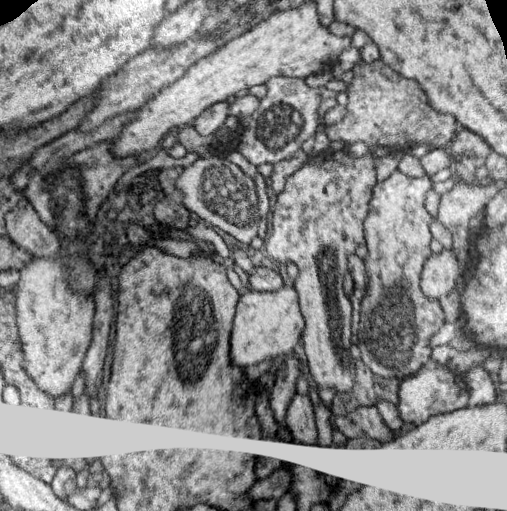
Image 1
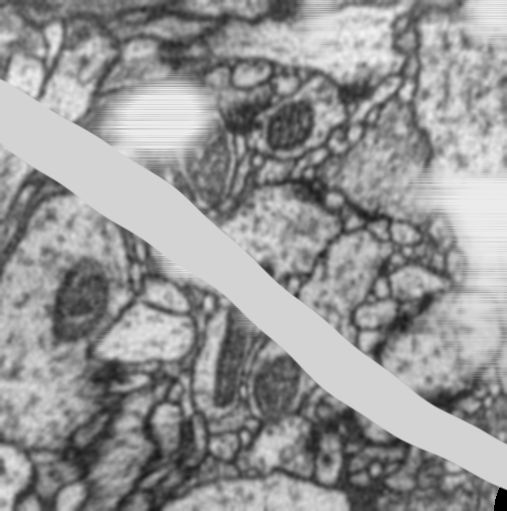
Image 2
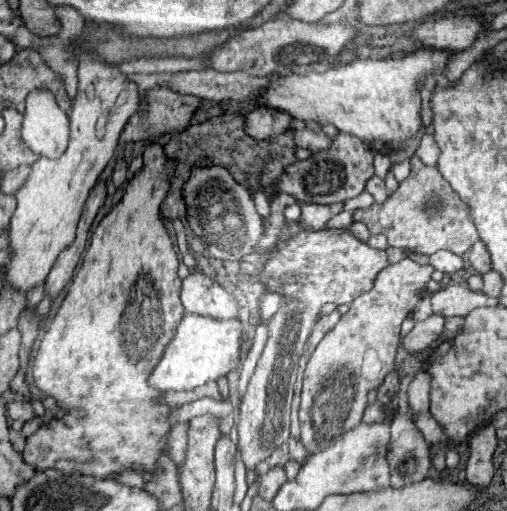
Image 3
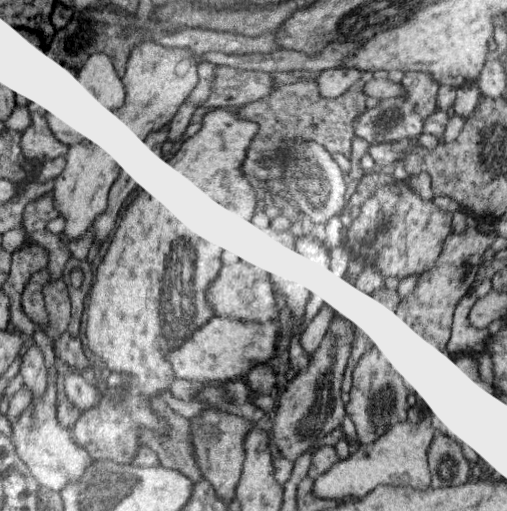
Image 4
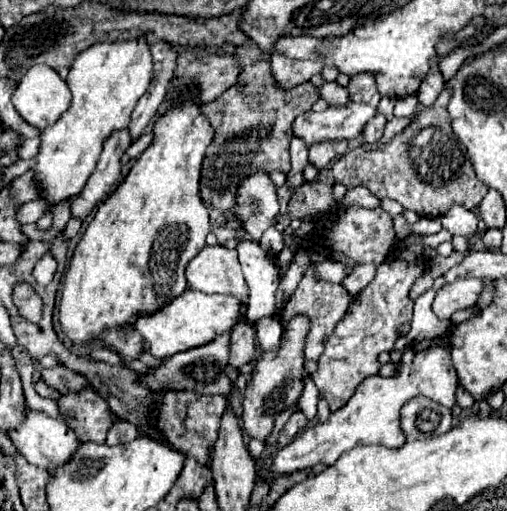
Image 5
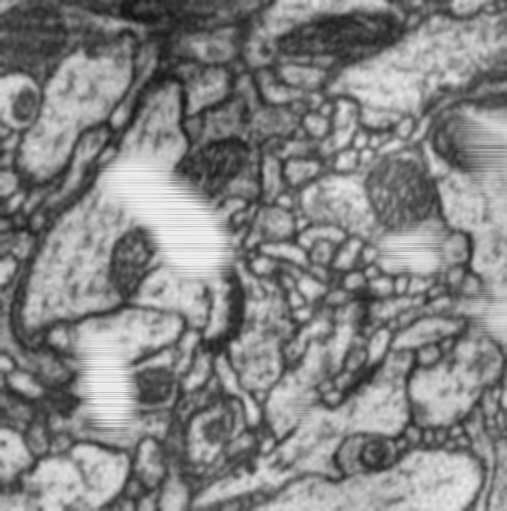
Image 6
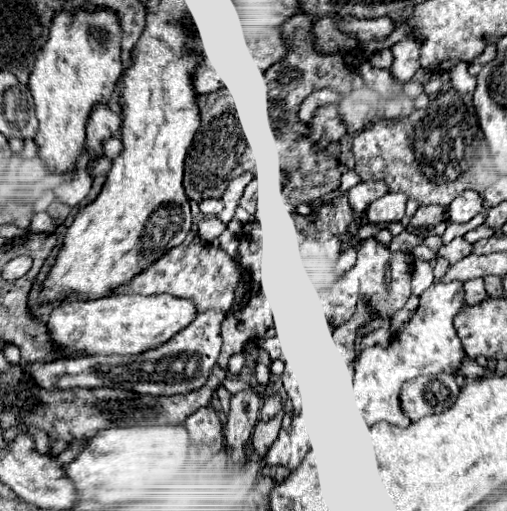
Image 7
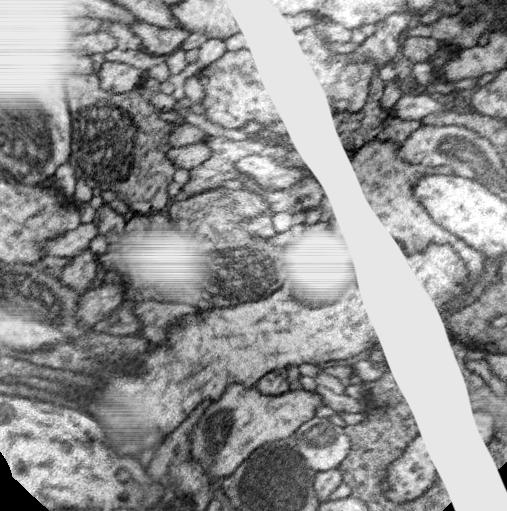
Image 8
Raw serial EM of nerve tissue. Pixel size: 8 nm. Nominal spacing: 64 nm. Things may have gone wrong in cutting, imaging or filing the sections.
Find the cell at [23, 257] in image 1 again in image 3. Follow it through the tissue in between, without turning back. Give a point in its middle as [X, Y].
[7, 152]

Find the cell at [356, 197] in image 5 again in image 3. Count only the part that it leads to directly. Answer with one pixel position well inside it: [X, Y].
[360, 231]

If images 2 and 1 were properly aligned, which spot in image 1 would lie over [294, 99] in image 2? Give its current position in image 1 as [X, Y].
[267, 107]

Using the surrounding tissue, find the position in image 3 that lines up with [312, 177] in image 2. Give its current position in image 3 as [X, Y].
[359, 219]

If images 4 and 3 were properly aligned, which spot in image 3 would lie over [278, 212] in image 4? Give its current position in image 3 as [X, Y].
[196, 259]

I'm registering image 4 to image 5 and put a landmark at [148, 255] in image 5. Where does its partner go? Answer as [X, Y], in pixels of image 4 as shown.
[162, 270]

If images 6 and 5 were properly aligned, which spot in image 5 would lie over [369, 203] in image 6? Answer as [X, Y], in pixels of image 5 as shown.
[402, 169]

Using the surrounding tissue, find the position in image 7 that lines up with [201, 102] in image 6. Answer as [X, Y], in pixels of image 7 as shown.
[200, 83]

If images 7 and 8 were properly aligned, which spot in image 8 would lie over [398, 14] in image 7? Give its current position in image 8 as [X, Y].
[57, 279]

